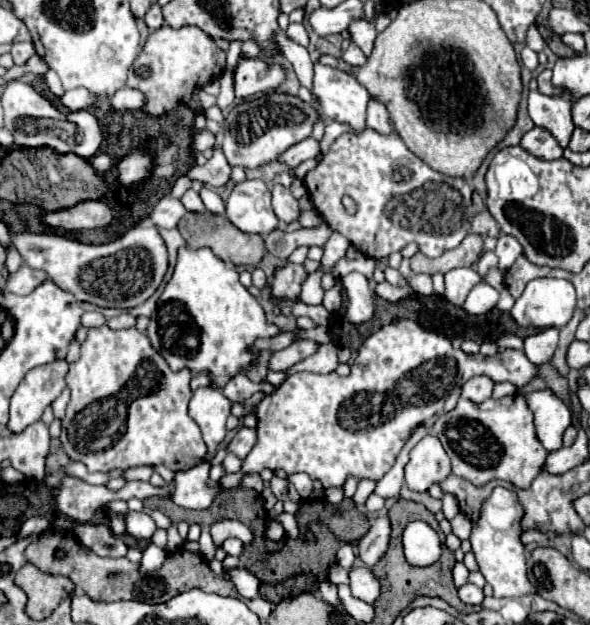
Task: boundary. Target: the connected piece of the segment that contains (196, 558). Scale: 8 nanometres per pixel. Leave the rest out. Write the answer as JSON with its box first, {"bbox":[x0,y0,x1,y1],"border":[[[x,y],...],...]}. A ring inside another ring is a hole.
{"bbox":[25,531,233,603],"border":[[[45,531],[39,535],[37,541],[33,541],[25,549],[25,557],[29,563],[39,567],[41,571],[47,571],[51,575],[65,575],[69,577],[77,587],[81,587],[93,601],[121,601],[121,599],[135,599],[143,603],[163,603],[171,597],[189,591],[193,587],[205,591],[205,593],[217,593],[217,595],[231,595],[233,583],[223,579],[221,575],[213,575],[207,561],[199,553],[191,553],[185,549],[177,549],[173,555],[167,557],[161,569],[157,569],[151,575],[139,575],[135,571],[137,565],[129,563],[127,559],[105,559],[97,557],[95,553],[83,553],[79,551],[79,545],[75,537],[67,531]],[[115,569],[119,575],[115,579],[109,579],[107,573]]]}

